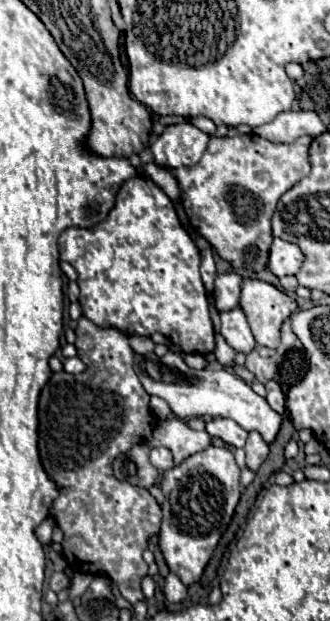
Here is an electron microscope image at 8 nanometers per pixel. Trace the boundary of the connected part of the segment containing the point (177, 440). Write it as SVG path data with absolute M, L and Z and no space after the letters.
M165 420L159 422L153 431L153 436L148 439L150 448L165 446L173 452L173 462L175 466L179 466L185 458L189 458L191 454L197 454L205 448L211 446L211 436L203 430L191 430L185 426L185 422L181 420Z

